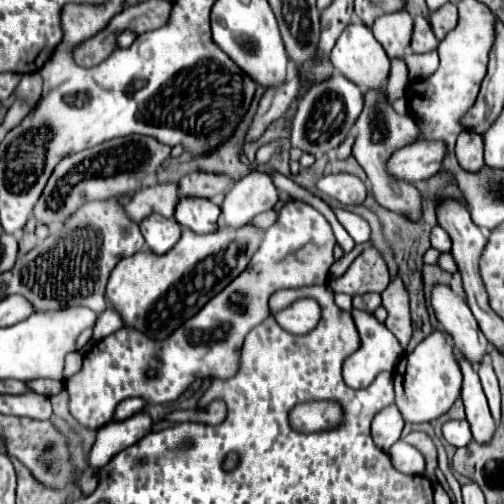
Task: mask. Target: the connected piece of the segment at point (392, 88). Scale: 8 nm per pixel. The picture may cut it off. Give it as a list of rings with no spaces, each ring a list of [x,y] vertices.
[[[392,61],[392,71],[388,77],[388,85],[386,85],[386,93],[390,103],[404,97],[406,95],[406,87],[408,87],[408,69],[404,65],[404,61]]]

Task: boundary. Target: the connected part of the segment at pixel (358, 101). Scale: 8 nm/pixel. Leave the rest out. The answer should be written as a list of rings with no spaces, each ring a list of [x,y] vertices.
[[[334,75],[328,81],[322,81],[310,87],[310,93],[304,93],[298,99],[298,107],[292,119],[292,147],[310,153],[314,157],[326,155],[328,151],[336,149],[346,135],[350,133],[352,125],[356,123],[362,111],[362,91],[354,87],[352,81],[346,81],[342,75]]]

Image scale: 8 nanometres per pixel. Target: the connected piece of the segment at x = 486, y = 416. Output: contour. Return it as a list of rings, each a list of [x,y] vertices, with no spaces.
[[[458,355],[460,361],[460,369],[464,375],[464,383],[462,383],[462,401],[466,407],[466,419],[472,427],[472,435],[480,445],[486,445],[492,441],[494,431],[496,431],[496,423],[490,415],[488,403],[486,403],[486,395],[482,393],[482,385],[478,381],[478,373],[476,369]]]

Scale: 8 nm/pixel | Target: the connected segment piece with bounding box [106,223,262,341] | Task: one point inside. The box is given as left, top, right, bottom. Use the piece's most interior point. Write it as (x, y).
(154, 293)

